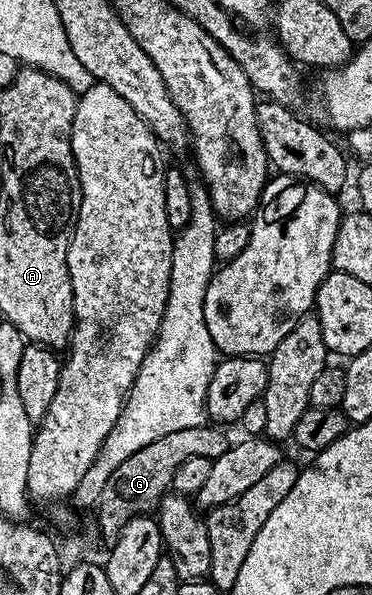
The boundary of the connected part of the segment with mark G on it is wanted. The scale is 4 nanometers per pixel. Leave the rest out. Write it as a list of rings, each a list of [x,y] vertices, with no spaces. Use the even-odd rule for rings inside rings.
[[[206,423],[163,435],[130,455],[111,473],[95,506],[97,525],[106,550],[113,549],[118,542],[119,531],[127,522],[156,512],[162,498],[172,488],[174,473],[179,469],[180,464],[191,458],[213,460],[229,449],[230,438],[227,439],[219,429],[222,428]]]

